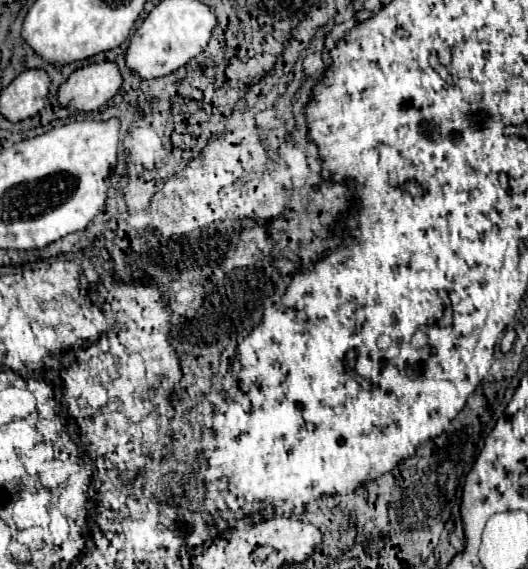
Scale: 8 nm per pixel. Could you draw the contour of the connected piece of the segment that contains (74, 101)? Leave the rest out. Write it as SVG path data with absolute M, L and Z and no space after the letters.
M116 62L88 64L70 74L58 90L58 104L68 110L92 112L104 106L122 86L122 72Z

